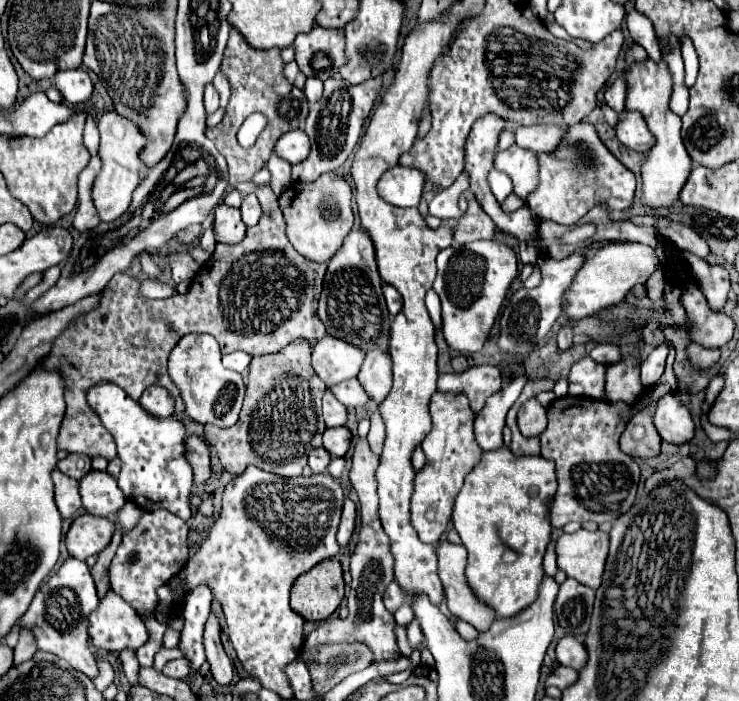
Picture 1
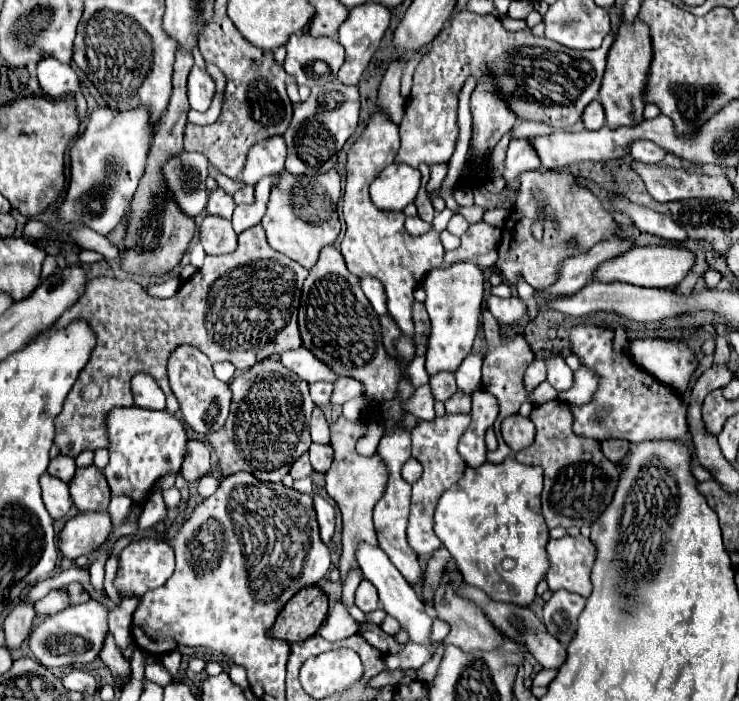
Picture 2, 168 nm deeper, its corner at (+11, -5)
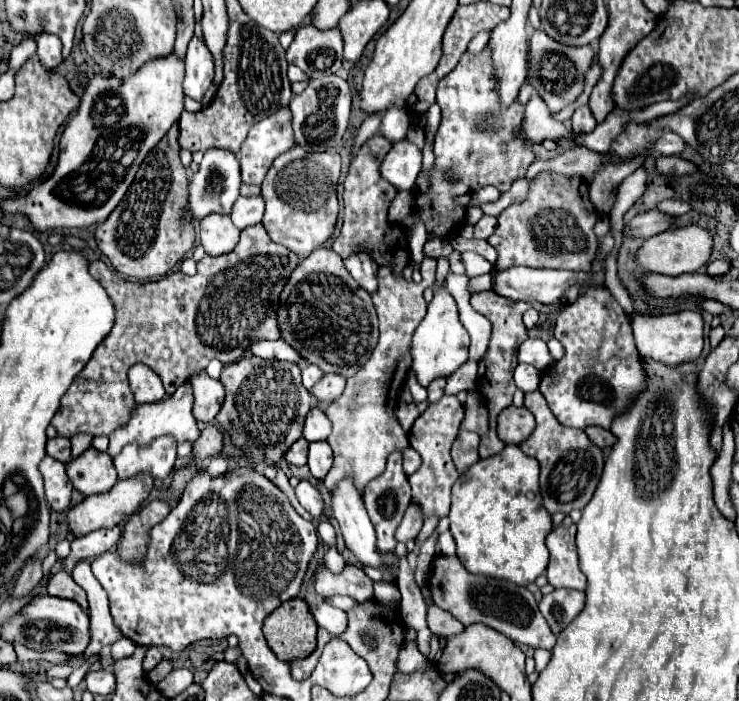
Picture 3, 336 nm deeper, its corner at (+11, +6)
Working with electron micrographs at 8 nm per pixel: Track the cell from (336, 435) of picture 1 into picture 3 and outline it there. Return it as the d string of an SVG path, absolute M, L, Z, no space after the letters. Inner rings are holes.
M325 441L321 443L309 443L309 469L315 479L325 479L333 463L333 453Z

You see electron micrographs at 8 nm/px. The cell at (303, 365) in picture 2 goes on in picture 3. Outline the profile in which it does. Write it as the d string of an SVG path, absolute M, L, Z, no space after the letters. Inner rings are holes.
M279 339L277 341L255 341L251 345L251 353L261 359L279 359L279 361L291 361L291 363L303 361L301 355L291 345L285 345L285 341L279 341Z

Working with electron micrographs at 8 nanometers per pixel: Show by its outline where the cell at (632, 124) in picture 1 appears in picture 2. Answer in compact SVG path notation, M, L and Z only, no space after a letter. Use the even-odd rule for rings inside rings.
M633 140L629 144L629 154L637 160L637 162L645 162L645 164L657 164L663 160L665 150L659 148L655 142L649 140Z

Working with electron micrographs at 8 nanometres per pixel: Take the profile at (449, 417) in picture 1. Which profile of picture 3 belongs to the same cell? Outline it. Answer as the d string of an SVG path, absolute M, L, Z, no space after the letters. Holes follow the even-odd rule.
M443 395L437 405L429 405L427 411L415 421L413 429L409 431L409 443L411 447L421 455L423 465L417 473L409 477L411 489L413 489L413 501L421 507L425 517L439 515L445 517L449 513L451 505L451 487L459 479L459 473L451 461L451 445L459 433L459 425L463 421L465 409L457 401L455 395Z

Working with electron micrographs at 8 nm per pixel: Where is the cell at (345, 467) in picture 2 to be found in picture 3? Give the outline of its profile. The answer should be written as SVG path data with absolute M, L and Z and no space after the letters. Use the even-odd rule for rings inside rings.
M423 259L420 264L421 283L407 281L403 279L403 275L393 275L391 267L379 267L377 271L377 291L371 295L371 299L379 315L379 343L361 371L347 379L343 395L335 399L325 411L325 415L333 423L333 433L329 435L327 443L331 445L335 455L333 467L323 481L329 489L333 489L333 485L343 475L351 475L355 485L363 491L363 485L367 485L371 477L379 477L383 473L389 453L409 447L407 433L401 429L395 417L395 407L401 385L405 383L411 368L411 337L417 325L423 321L427 309L423 291L427 287L433 287L436 267L436 259Z

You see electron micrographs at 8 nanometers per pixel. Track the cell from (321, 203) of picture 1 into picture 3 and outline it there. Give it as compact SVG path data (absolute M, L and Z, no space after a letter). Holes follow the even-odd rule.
M291 147L281 153L267 171L261 185L261 195L265 199L263 227L269 237L291 249L305 259L313 249L321 247L333 233L337 221L337 179L341 171L341 157L335 151L309 153L305 149Z

